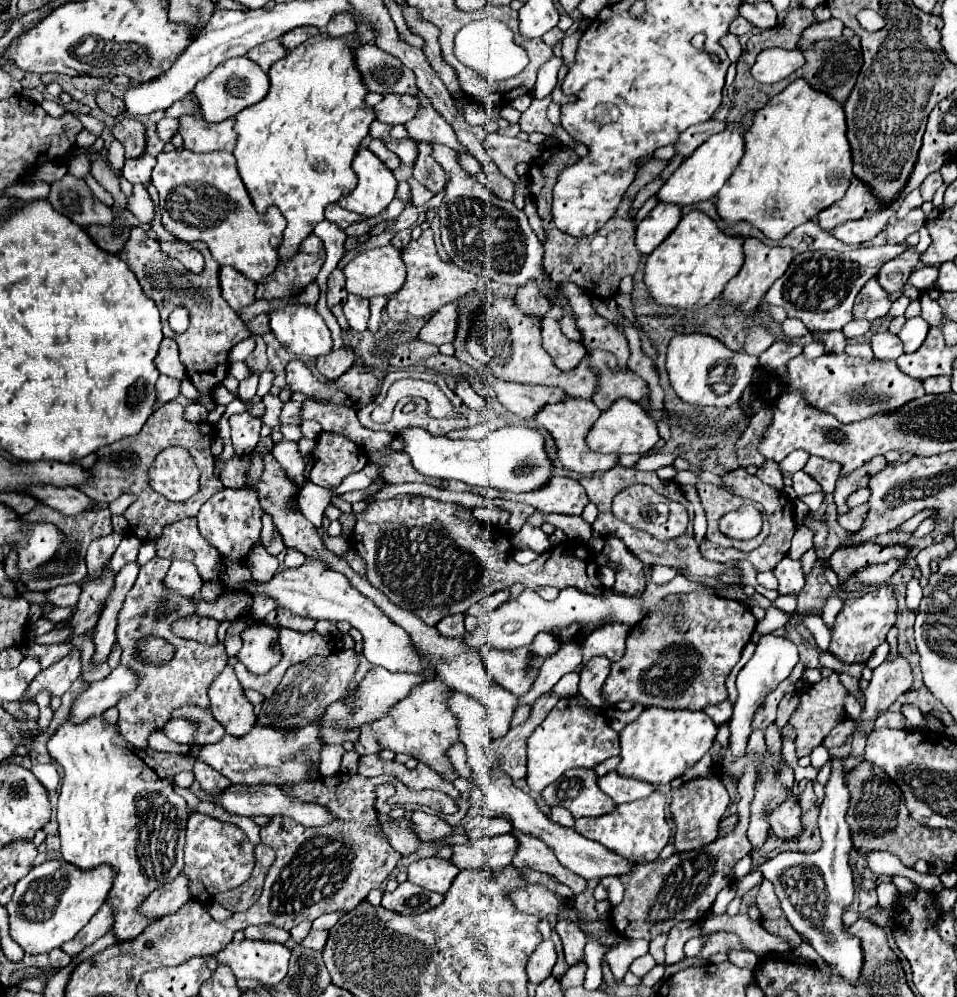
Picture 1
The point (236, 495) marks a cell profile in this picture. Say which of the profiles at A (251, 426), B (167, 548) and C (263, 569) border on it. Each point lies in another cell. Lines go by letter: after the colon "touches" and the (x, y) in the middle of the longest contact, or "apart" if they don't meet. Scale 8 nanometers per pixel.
A: touches (255, 445)
B: touches (207, 539)
C: touches (249, 549)

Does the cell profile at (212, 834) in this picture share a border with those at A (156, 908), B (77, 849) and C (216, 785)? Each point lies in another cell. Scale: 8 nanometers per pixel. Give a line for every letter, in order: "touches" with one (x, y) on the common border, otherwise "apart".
A: touches (187, 886)
B: touches (184, 843)
C: apart

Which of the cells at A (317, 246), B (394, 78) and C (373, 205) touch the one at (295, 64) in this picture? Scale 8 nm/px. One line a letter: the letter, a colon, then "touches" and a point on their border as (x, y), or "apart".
A: touches (301, 240)
B: touches (360, 70)
C: touches (355, 173)

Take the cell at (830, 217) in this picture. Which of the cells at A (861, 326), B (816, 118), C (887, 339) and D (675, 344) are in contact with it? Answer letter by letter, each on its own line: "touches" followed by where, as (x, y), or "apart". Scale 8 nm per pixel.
A: apart
B: touches (838, 199)
C: apart
D: apart

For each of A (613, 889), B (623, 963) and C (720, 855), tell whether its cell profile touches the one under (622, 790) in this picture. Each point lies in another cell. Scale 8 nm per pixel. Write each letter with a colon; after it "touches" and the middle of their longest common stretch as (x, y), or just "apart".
A: apart
B: apart
C: apart

